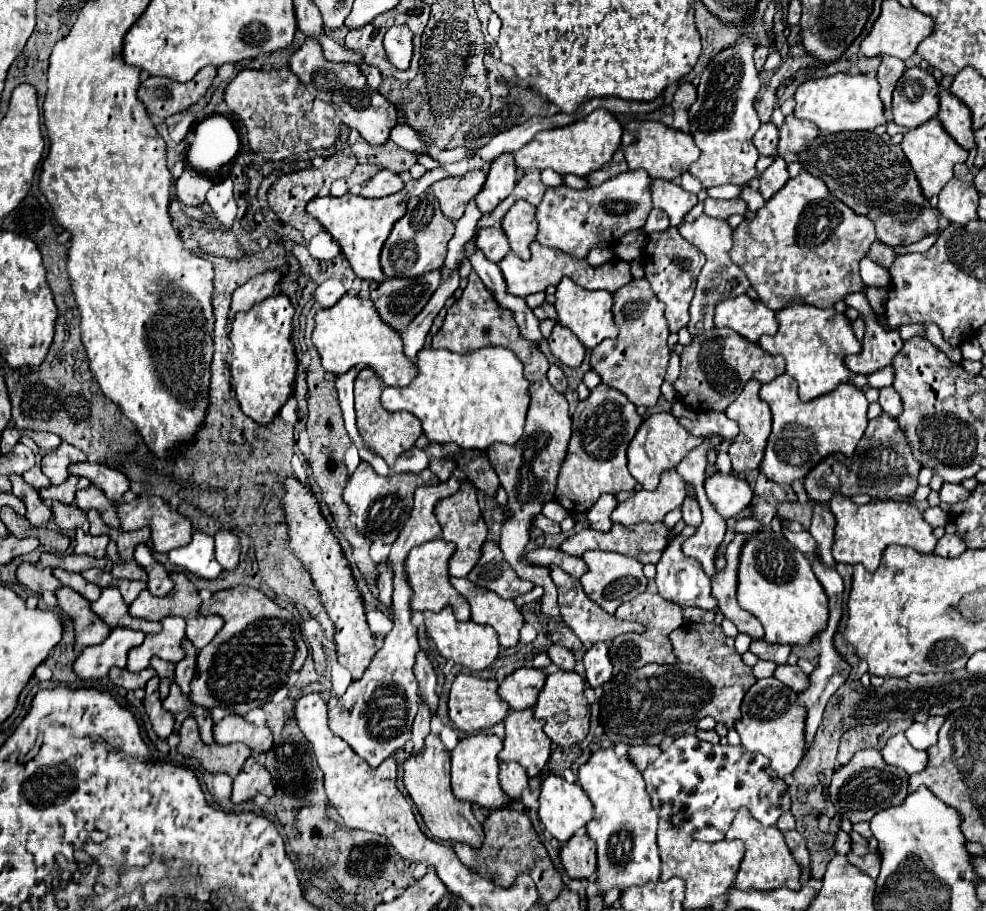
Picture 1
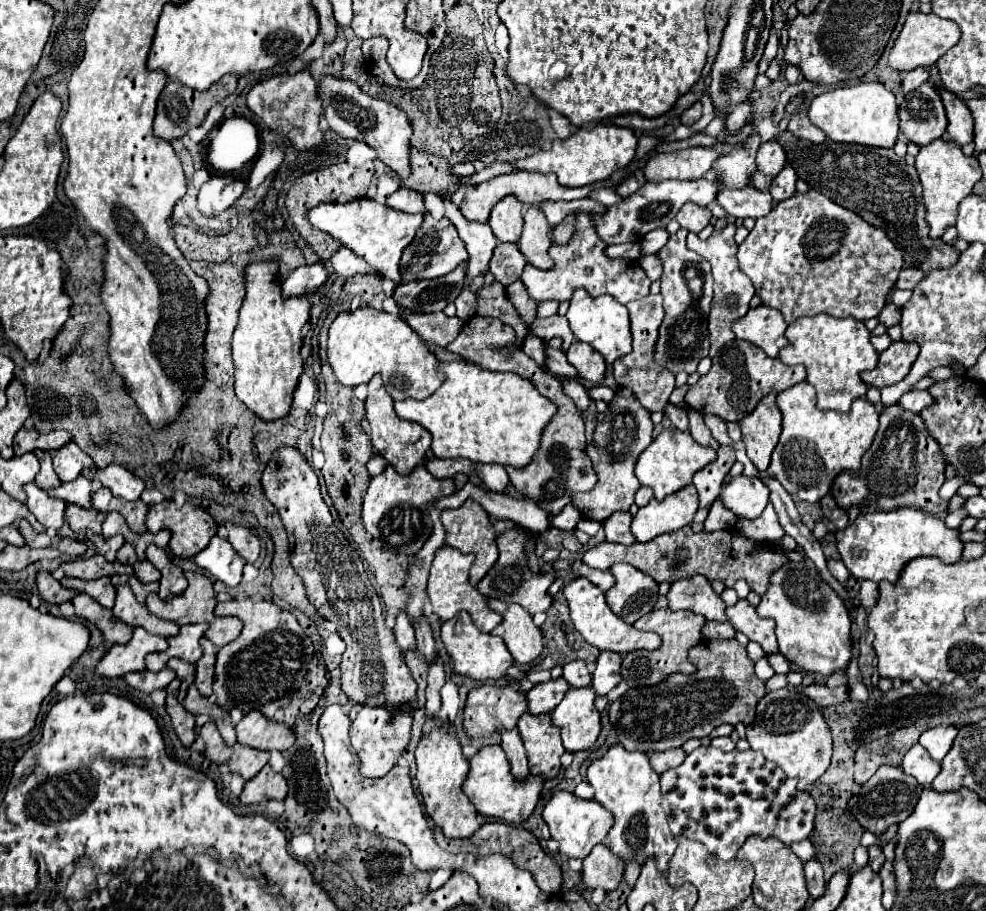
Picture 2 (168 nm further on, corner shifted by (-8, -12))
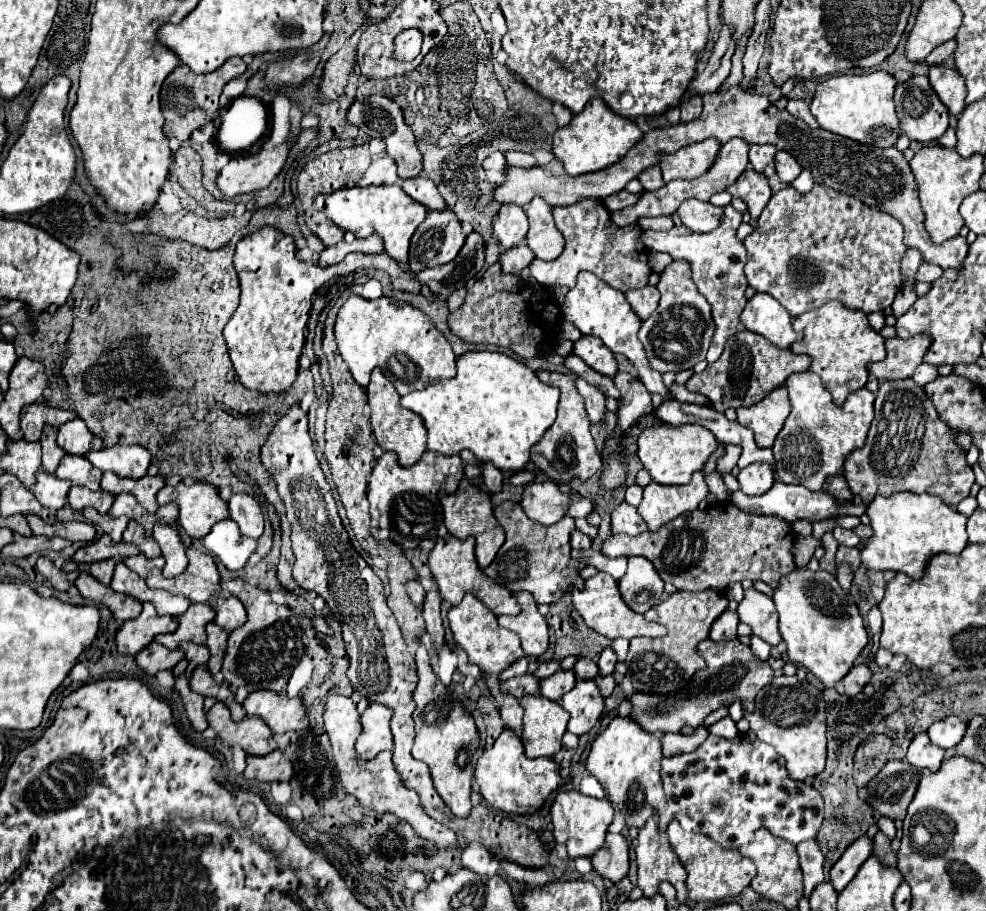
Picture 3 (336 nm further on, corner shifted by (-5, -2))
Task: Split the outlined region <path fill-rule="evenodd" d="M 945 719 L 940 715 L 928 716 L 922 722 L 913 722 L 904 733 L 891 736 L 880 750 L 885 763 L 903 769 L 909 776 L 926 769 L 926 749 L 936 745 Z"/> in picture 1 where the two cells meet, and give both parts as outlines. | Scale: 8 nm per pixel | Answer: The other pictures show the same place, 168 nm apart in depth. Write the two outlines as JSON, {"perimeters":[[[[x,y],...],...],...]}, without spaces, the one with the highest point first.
{"perimeters":[[[[940,715],[928,716],[922,722],[913,722],[913,724],[904,732],[905,737],[911,743],[911,746],[917,750],[929,749],[932,745],[936,745],[938,741],[938,733],[943,726],[946,717]]],[[[897,733],[887,739],[880,752],[887,765],[901,768],[909,776],[926,769],[928,762],[926,750],[912,747],[904,733]]]]}

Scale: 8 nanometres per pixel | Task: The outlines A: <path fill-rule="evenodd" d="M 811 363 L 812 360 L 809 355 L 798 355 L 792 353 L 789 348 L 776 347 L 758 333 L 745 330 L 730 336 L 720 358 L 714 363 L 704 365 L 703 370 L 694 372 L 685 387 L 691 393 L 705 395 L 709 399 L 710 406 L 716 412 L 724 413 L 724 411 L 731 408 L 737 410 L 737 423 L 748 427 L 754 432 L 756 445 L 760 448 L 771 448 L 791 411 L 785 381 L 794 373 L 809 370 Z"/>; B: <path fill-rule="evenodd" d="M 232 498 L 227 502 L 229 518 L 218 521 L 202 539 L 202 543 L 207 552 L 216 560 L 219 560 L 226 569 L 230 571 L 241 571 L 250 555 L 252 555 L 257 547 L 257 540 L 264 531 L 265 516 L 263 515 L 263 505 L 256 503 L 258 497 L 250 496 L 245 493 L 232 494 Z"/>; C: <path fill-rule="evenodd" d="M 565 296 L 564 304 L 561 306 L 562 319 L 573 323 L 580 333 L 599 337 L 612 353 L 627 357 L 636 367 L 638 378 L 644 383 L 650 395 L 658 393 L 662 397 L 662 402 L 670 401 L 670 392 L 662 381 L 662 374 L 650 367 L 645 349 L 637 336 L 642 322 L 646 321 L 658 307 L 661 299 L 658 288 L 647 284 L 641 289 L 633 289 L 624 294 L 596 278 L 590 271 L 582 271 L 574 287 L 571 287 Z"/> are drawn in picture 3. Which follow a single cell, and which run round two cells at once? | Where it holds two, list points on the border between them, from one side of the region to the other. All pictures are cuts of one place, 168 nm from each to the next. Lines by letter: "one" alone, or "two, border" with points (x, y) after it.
A: two, border (784, 385), (776, 386), (760, 401), (749, 406), (739, 406), (736, 409)
B: two, border (229, 518), (237, 525), (241, 534), (256, 540)
C: two, border (625, 294), (625, 299), (631, 310), (642, 321)

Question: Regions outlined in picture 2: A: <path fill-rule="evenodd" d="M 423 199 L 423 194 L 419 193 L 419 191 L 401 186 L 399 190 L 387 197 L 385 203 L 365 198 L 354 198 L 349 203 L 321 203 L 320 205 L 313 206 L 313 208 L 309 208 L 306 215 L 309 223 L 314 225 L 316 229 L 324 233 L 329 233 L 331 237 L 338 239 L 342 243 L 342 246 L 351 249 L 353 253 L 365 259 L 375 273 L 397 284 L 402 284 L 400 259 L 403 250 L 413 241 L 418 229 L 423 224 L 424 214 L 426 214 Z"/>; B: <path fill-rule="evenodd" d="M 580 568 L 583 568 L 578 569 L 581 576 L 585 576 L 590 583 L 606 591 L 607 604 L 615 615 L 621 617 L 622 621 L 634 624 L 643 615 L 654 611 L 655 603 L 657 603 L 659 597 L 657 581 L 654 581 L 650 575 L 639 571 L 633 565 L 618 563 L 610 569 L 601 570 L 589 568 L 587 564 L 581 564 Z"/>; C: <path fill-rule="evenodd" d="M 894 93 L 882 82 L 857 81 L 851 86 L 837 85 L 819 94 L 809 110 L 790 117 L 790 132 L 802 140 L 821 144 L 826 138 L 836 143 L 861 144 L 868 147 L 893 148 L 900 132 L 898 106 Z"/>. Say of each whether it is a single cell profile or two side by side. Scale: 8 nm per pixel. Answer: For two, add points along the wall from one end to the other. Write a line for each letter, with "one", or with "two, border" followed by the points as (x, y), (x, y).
A: two, border (384, 203), (397, 210), (423, 214)
B: two, border (610, 569), (615, 583), (606, 591)
C: two, border (807, 111), (808, 118), (826, 137)

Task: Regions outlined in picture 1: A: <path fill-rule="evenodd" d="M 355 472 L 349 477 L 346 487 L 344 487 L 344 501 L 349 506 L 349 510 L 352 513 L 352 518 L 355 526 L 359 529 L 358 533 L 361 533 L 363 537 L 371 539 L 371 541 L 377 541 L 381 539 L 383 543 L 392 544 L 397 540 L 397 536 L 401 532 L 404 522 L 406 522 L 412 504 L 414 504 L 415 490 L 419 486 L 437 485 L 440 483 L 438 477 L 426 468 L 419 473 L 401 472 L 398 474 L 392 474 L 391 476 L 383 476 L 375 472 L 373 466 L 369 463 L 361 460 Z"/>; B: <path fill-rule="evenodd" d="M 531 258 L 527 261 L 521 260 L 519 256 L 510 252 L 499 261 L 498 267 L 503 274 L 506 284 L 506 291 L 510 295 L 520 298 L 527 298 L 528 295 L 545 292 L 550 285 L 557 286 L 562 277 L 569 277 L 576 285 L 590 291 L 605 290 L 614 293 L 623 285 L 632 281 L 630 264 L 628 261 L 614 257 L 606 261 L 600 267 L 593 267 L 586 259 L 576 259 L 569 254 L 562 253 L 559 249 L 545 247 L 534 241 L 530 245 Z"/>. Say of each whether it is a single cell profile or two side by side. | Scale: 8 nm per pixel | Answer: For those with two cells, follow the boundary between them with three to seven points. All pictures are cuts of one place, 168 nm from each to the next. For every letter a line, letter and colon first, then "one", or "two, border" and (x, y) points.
A: one
B: one

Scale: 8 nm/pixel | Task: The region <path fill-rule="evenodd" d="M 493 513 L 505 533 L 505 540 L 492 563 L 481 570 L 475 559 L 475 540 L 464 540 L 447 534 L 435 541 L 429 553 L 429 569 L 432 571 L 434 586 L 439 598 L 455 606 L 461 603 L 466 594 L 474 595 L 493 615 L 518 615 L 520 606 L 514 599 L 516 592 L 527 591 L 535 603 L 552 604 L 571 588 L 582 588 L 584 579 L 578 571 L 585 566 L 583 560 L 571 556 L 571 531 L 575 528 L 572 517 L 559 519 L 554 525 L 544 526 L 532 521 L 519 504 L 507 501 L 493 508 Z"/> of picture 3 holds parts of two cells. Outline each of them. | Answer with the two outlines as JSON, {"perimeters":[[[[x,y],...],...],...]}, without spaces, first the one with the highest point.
{"perimeters":[[[[510,501],[493,508],[493,513],[505,533],[505,540],[495,559],[484,568],[486,577],[506,587],[512,594],[530,592],[537,604],[555,603],[570,593],[571,588],[582,588],[585,580],[578,571],[586,564],[570,557],[571,531],[575,528],[572,517],[565,516],[554,525],[540,525],[532,521],[519,504]]],[[[447,534],[439,537],[435,541],[434,549],[429,553],[429,569],[432,571],[434,586],[439,593],[439,598],[448,601],[450,605],[455,606],[461,603],[466,594],[474,595],[474,598],[480,600],[493,615],[496,616],[514,616],[518,615],[520,606],[514,599],[513,594],[506,587],[502,587],[499,583],[484,575],[475,559],[475,540],[470,537],[464,540]]]]}

